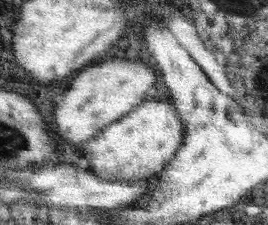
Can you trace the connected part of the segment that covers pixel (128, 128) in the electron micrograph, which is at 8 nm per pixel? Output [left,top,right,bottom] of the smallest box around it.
[77,97,185,182]

